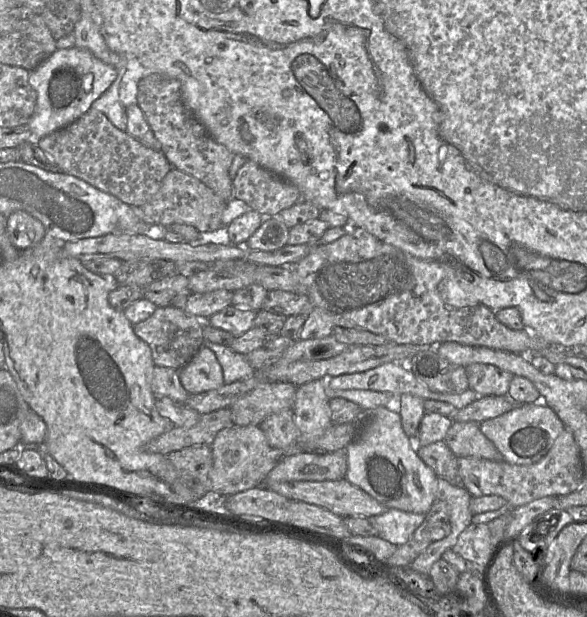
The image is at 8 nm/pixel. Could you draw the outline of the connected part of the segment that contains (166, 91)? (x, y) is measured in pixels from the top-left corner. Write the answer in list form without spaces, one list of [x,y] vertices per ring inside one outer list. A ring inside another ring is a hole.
[[[148,74],[138,83],[137,105],[161,143],[161,151],[172,167],[198,179],[223,201],[228,202],[232,197],[229,169],[235,154],[216,142],[188,109],[182,97],[180,82],[163,74]]]

